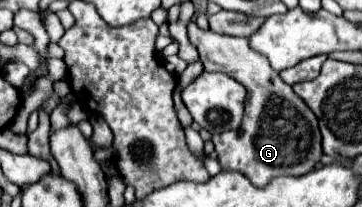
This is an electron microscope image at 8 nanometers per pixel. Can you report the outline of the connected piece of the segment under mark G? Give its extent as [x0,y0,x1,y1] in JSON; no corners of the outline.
[187,21,322,187]

